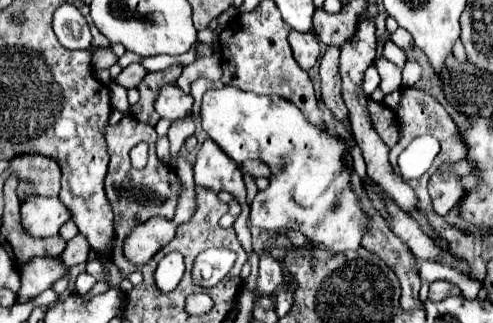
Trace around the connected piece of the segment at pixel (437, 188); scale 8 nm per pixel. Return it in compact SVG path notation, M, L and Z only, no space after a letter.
M436 171L428 181L428 191L432 197L434 211L438 215L448 215L456 201L460 201L460 193L464 193L464 187L458 183L456 175Z

